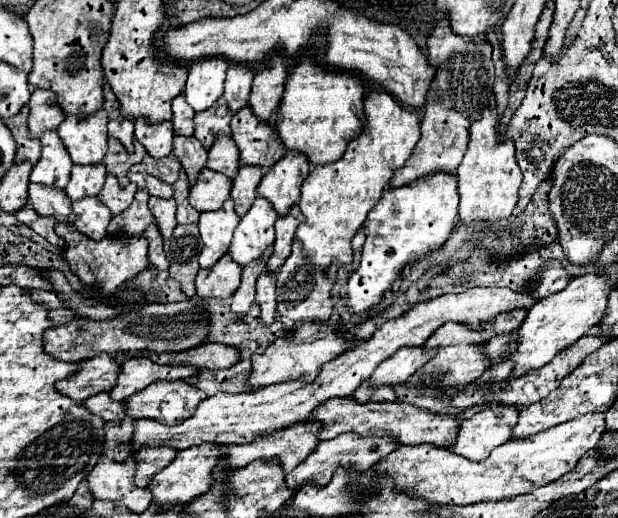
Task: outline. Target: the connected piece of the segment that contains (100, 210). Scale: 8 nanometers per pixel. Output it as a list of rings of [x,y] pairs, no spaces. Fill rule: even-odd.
[[[94,196],[94,198],[82,198],[72,204],[72,214],[68,220],[88,238],[102,240],[106,236],[106,226],[112,220],[110,210]]]

